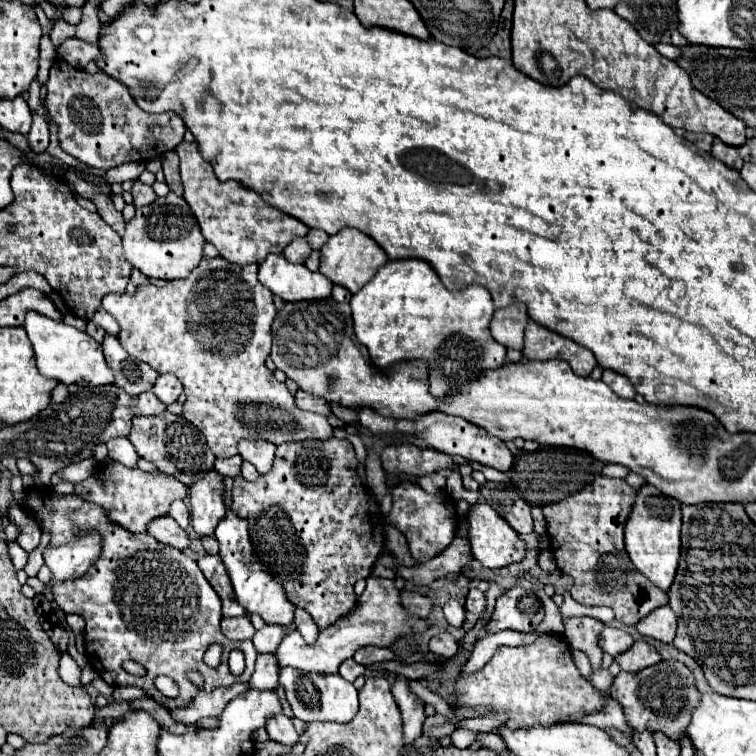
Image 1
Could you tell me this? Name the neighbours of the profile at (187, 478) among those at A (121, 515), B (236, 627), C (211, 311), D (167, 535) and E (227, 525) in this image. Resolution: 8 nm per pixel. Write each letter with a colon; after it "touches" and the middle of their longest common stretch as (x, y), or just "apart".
A: touches (176, 478)
B: apart
C: touches (202, 433)
D: apart
E: apart

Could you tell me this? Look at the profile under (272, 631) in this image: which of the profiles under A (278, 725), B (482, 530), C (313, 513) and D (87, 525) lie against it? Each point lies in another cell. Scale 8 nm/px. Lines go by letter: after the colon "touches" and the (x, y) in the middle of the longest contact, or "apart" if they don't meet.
A: apart
B: apart
C: apart
D: touches (254, 647)

